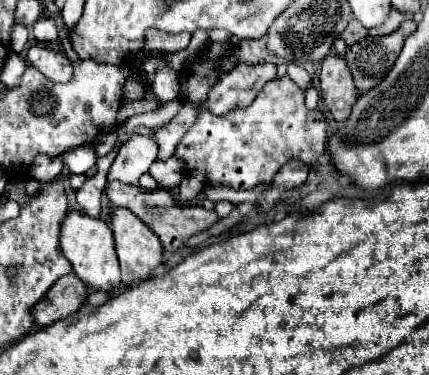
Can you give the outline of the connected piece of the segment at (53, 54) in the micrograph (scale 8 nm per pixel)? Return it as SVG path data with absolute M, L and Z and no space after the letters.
M31 47L27 53L27 63L37 67L47 79L67 83L73 75L71 61L67 59L65 51L53 51L49 47Z

